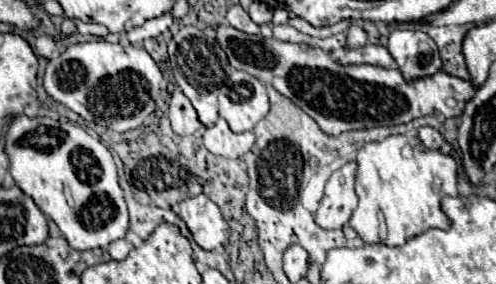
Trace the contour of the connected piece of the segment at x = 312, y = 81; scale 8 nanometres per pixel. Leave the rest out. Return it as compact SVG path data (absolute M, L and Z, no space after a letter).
M217 25L215 31L217 31L217 43L227 53L227 59L233 69L247 71L249 75L275 87L281 95L285 95L297 107L301 107L307 115L311 115L317 121L317 125L329 135L339 135L349 129L399 125L399 123L407 123L415 117L431 115L433 111L439 111L447 119L455 119L463 113L465 103L469 99L473 99L473 95L477 91L471 81L447 75L445 71L439 71L427 79L417 79L417 81L407 83L399 69L385 69L385 67L375 67L375 65L345 65L343 67L337 61L333 61L327 51L315 49L309 45L295 45L295 43L277 41L273 37L263 39L261 35L247 35L243 31L237 31L231 25Z

